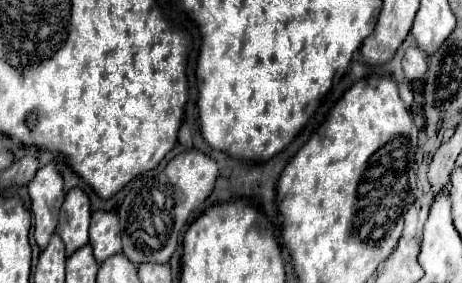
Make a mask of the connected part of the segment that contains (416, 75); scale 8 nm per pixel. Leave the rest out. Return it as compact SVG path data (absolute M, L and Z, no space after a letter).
M416 47L406 49L406 55L404 55L402 65L404 65L406 79L412 81L412 83L414 83L414 81L420 81L420 79L426 75L426 71L428 71L428 63L426 63L422 51L416 49Z

